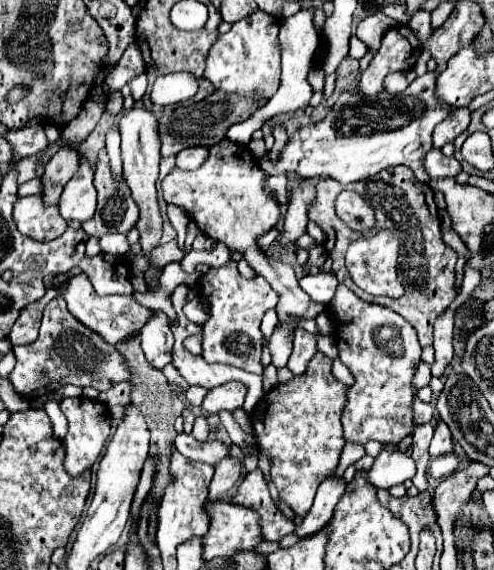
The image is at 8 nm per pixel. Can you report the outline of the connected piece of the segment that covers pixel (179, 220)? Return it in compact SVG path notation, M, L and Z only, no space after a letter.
M168 205L168 219L170 219L170 223L172 223L172 227L176 229L176 233L178 233L178 247L180 247L180 251L186 255L188 251L186 251L186 245L184 245L184 239L186 239L186 225L188 225L188 221L190 221L190 217L186 215L186 211L182 211L180 207L174 207L174 205Z

